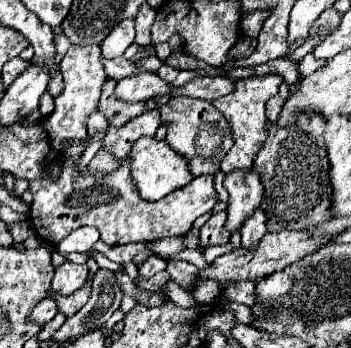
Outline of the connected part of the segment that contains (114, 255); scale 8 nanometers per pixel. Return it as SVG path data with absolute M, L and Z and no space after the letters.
M99 240L91 248L89 255L92 256L94 252L101 252L112 262L121 264L121 263L133 261L134 256L136 256L138 252L147 249L146 244L147 243L145 242L137 242L137 243L130 243L122 246L110 247L102 240Z

